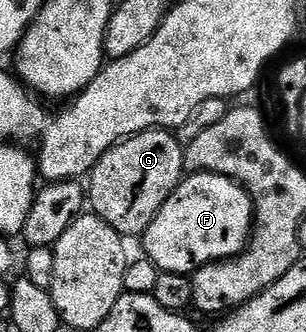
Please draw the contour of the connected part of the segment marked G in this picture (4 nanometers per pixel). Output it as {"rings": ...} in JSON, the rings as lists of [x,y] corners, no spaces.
{"rings":[[[145,130],[143,134],[125,138],[111,148],[88,175],[88,202],[93,213],[116,233],[137,239],[182,181],[183,153],[183,143],[169,130]]]}

